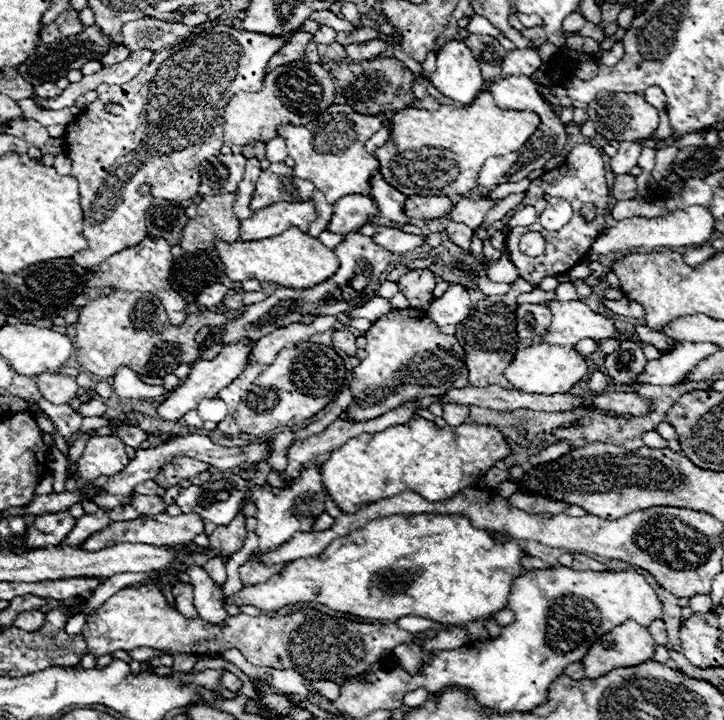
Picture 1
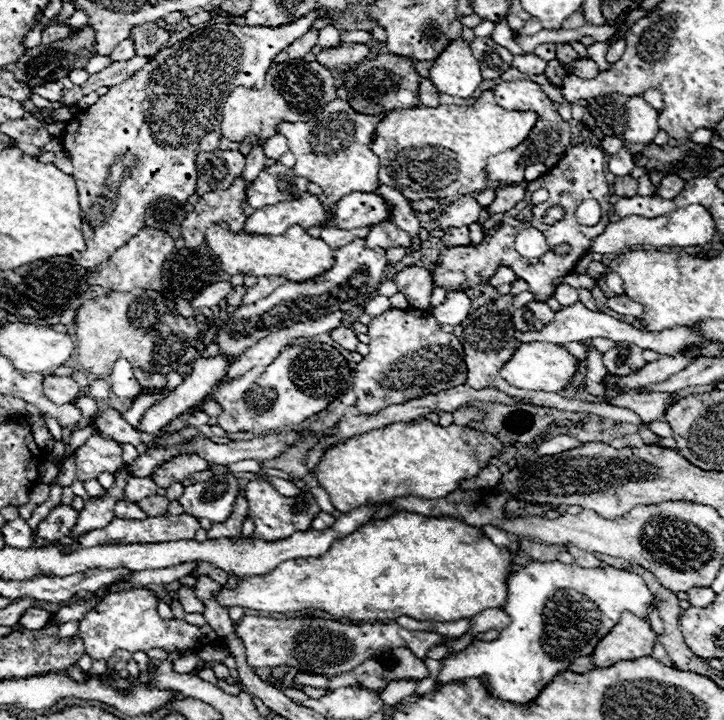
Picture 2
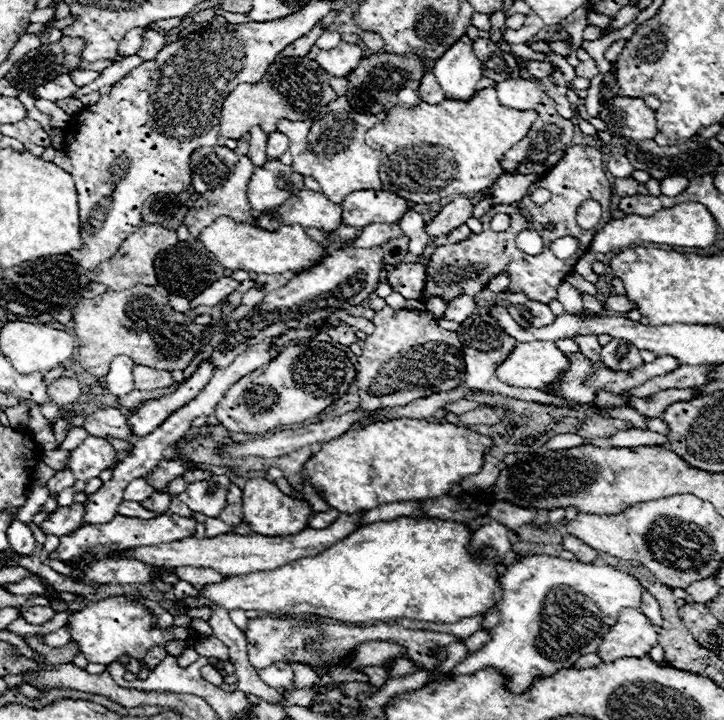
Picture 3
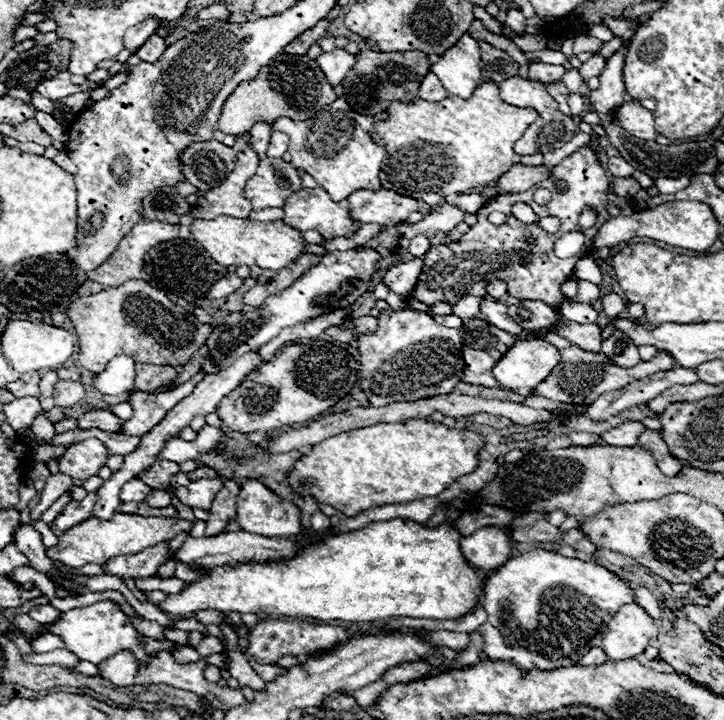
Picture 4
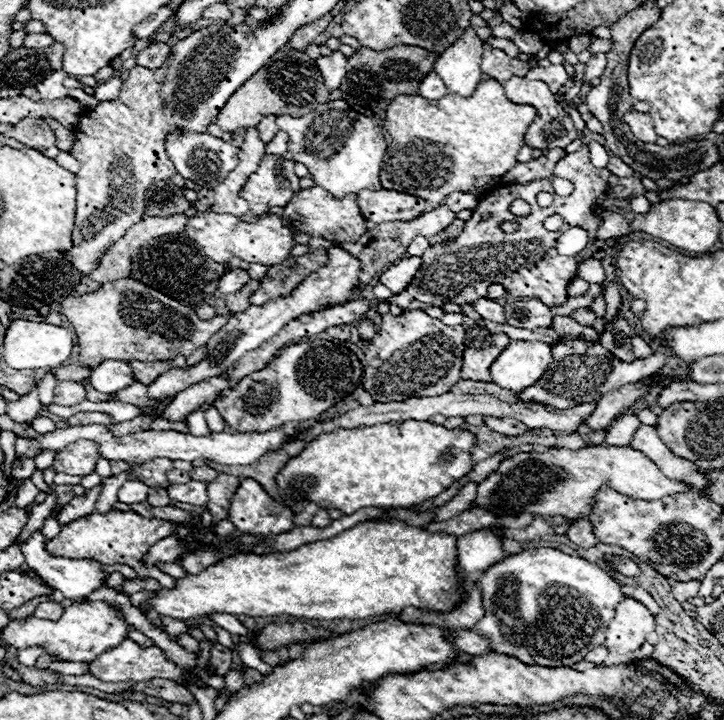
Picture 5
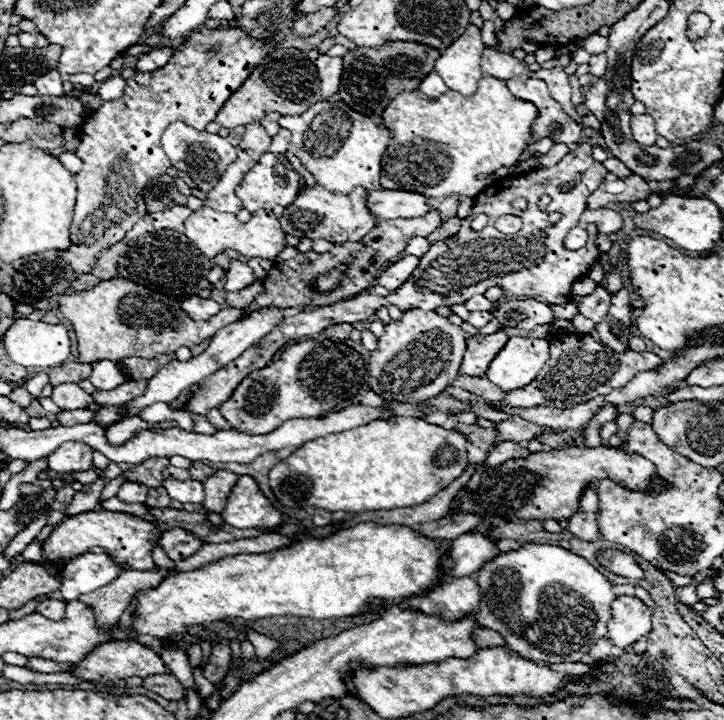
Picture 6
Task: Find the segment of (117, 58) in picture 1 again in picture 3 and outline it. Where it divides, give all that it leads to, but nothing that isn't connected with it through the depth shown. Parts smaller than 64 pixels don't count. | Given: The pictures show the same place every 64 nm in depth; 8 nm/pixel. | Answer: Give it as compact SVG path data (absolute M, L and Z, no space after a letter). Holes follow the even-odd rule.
M150 26L132 28L132 30L122 38L122 42L120 42L120 46L118 46L118 54L122 54L122 56L132 56L132 54L136 54L138 48L142 46L142 40L144 40L144 34L146 34L148 28L150 28Z

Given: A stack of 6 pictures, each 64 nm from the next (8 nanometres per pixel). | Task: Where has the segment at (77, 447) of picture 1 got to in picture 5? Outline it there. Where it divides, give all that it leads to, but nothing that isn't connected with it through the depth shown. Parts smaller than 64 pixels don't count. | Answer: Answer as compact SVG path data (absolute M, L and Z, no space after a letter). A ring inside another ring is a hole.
M48 494L48 496L44 498L44 502L40 502L38 506L32 508L32 514L30 514L28 524L24 526L24 530L20 532L20 536L14 540L16 546L22 546L22 544L24 544L36 530L42 530L46 518L48 518L50 512L54 510L54 504L56 504L56 496L54 496L54 494Z

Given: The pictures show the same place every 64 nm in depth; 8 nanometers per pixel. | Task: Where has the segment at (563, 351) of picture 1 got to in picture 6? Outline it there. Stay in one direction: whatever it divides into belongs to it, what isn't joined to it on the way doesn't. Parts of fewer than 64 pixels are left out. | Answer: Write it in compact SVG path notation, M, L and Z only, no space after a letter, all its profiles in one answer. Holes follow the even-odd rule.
M512 336L500 354L490 362L486 378L502 390L516 390L532 382L548 362L550 344L542 338Z

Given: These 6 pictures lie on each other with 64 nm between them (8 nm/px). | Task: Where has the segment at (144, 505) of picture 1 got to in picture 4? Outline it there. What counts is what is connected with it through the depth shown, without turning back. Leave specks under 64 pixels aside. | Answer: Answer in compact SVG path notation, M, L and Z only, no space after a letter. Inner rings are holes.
M152 490L144 502L152 508L166 508L166 506L170 506L170 500L172 500L172 496L166 490Z

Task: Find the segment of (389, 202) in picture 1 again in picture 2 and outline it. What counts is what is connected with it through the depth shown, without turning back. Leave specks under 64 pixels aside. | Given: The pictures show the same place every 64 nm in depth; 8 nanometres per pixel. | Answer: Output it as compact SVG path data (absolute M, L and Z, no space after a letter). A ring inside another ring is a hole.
M378 186L378 190L376 192L380 192L380 196L384 196L388 202L392 202L392 222L400 228L400 230L404 230L404 232L408 232L410 234L410 238L412 238L412 244L410 244L410 250L412 252L418 252L418 250L422 250L422 240L420 240L420 236L418 236L418 232L420 232L420 220L416 218L416 214L412 212L412 208L410 208L410 202L406 200L406 198L402 198L402 194L398 194L396 190L392 190L392 188L388 188L388 186Z

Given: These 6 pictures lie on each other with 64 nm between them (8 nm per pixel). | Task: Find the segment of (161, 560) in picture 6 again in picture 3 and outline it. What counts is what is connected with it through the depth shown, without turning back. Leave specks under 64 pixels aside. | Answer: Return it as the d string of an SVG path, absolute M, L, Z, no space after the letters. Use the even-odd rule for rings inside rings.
M182 566L176 570L176 576L184 582L190 582L192 586L204 586L204 584L210 584L210 582L220 582L222 576L214 570L200 570L200 568L188 568L188 566Z

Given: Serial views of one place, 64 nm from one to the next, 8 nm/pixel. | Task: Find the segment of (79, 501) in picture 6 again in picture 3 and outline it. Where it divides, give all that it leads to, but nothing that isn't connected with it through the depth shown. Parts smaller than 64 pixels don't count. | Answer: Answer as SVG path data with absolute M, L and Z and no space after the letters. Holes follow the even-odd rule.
M72 504L66 508L58 508L52 512L50 520L42 522L42 530L46 534L54 534L60 538L68 532L74 532L84 522L84 512L86 512L86 504Z

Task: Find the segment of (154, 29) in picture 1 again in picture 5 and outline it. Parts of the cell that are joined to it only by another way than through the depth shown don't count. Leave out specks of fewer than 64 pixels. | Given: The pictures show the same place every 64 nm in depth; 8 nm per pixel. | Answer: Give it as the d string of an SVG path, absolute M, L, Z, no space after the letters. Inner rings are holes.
M158 42L158 44L150 44L150 46L146 46L144 50L140 50L138 56L136 56L136 60L138 60L138 66L156 70L156 68L164 66L164 62L166 62L166 58L168 58L170 54L172 54L170 46Z

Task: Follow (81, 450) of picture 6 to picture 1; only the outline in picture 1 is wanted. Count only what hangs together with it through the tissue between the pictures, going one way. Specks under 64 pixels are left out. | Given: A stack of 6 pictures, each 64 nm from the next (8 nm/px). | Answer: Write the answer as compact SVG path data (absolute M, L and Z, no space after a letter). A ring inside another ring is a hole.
M92 436L78 460L78 474L82 480L92 482L98 476L114 476L128 466L124 452L126 444L116 436Z

